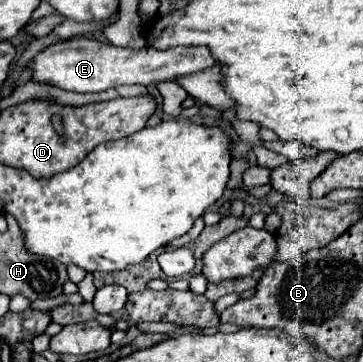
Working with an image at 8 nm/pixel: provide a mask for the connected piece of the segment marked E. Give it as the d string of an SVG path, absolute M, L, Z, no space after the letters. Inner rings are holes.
M78 37L56 43L34 57L28 65L32 71L32 79L36 83L52 83L54 87L76 91L76 93L98 93L120 85L158 85L166 81L176 81L188 73L198 73L208 67L216 67L216 59L212 59L210 49L200 47L172 47L172 49L156 49L156 47L116 47L112 43L98 43L92 47L78 49Z

